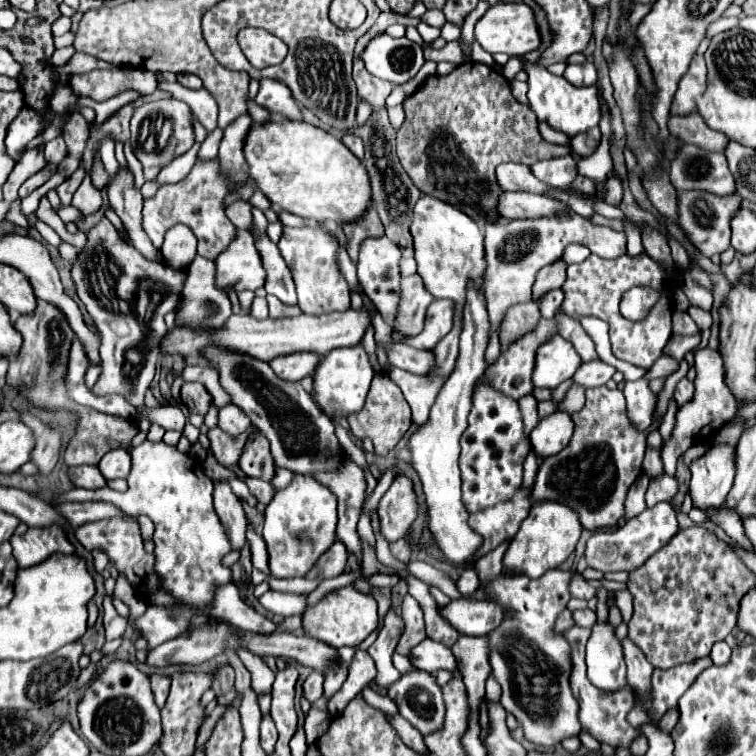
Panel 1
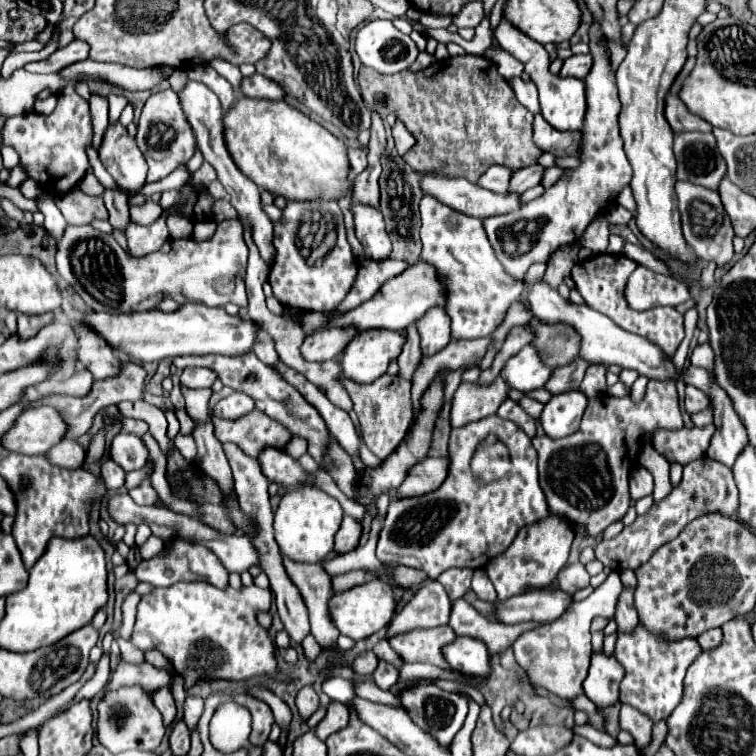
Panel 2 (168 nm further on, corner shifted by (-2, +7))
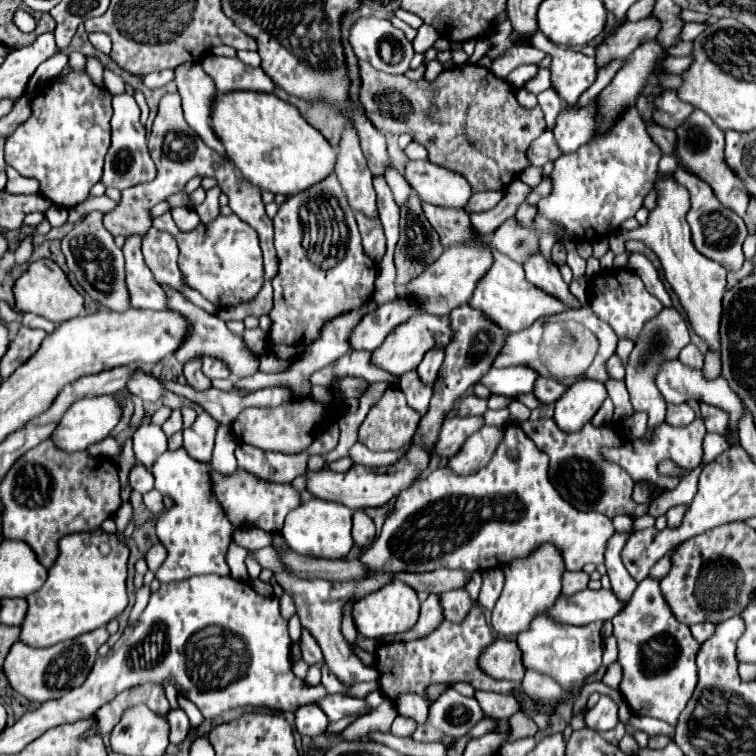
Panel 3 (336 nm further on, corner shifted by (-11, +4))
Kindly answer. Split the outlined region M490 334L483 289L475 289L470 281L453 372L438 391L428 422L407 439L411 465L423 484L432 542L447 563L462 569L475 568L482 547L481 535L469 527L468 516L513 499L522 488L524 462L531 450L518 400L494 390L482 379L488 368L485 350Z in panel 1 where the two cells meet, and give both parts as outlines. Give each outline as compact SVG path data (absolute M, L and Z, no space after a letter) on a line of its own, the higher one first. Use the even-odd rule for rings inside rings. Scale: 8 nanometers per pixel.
M468 282L464 310L462 310L462 329L458 343L458 357L453 372L446 378L438 391L428 422L420 425L407 439L407 451L411 465L423 484L427 501L428 525L432 542L441 552L444 560L462 569L475 568L482 547L481 535L468 525L468 511L462 501L462 480L458 467L460 438L467 429L468 416L472 406L472 395L476 382L488 368L485 363L485 350L490 337L489 313L482 290L475 289L474 282Z
M484 379L476 382L468 426L460 438L458 467L462 480L462 501L468 511L483 511L513 499L522 488L525 458L531 450L518 400L494 390Z

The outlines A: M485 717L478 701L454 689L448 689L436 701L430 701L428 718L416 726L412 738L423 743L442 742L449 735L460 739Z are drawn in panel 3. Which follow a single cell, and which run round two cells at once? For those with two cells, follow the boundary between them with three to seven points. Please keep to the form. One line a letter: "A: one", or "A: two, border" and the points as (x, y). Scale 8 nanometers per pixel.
A: one

